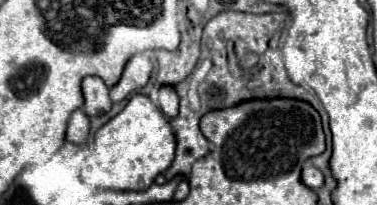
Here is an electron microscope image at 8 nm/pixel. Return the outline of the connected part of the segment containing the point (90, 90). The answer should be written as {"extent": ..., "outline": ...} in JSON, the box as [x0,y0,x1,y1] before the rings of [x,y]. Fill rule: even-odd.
{"extent":[81,76,111,116],"outline":[[[85,76],[81,82],[83,98],[85,98],[85,112],[89,116],[99,116],[111,110],[111,98],[109,98],[109,86],[99,76]]]}

